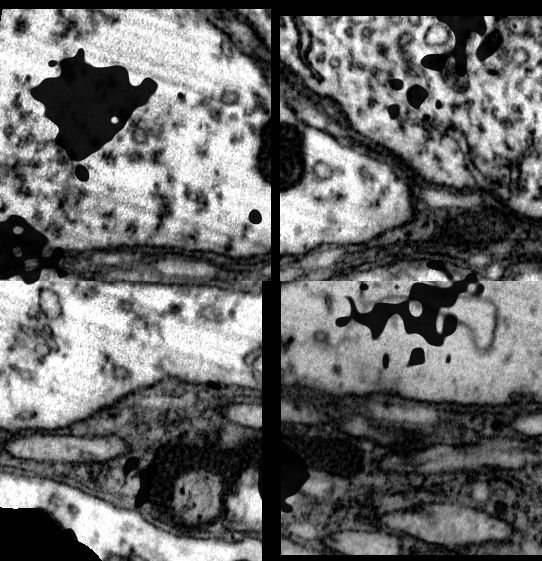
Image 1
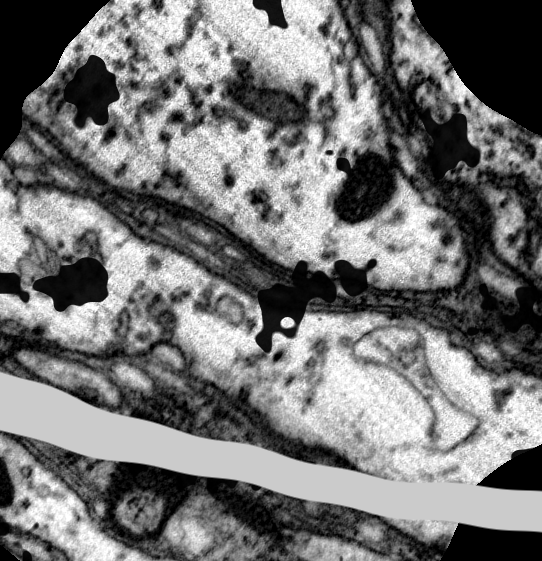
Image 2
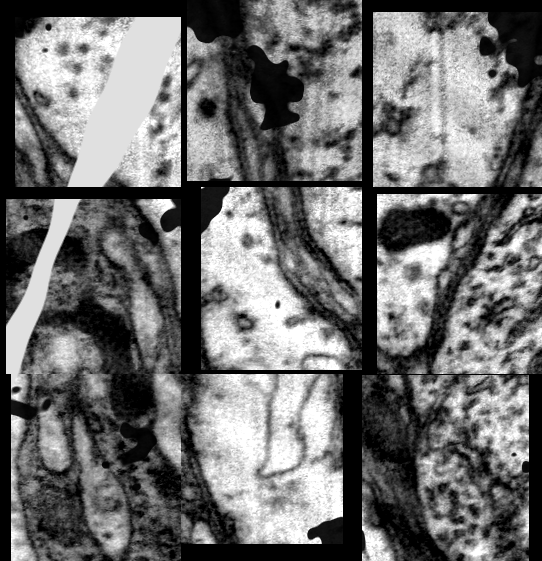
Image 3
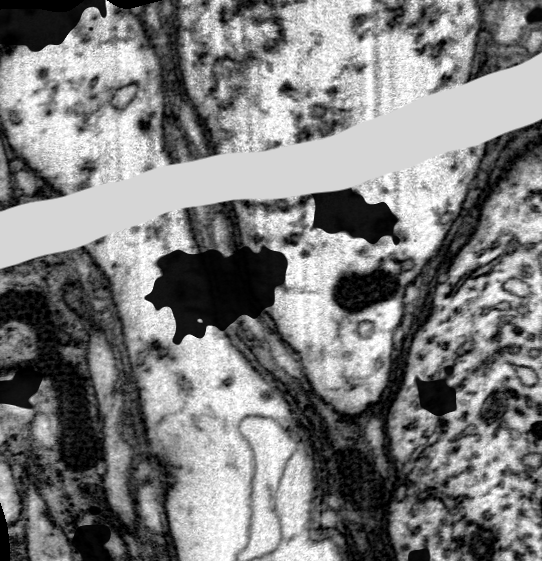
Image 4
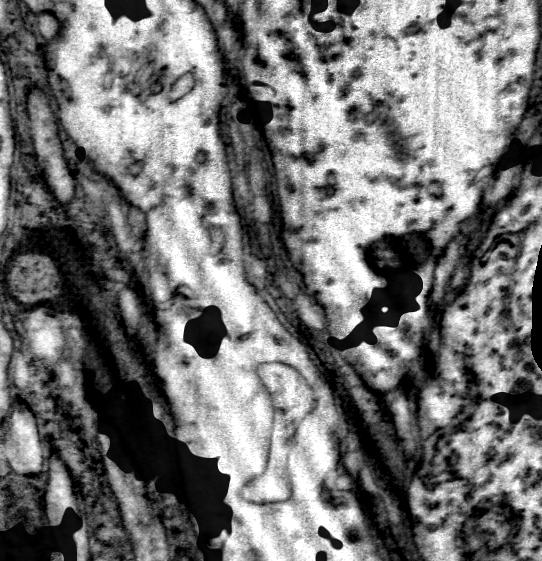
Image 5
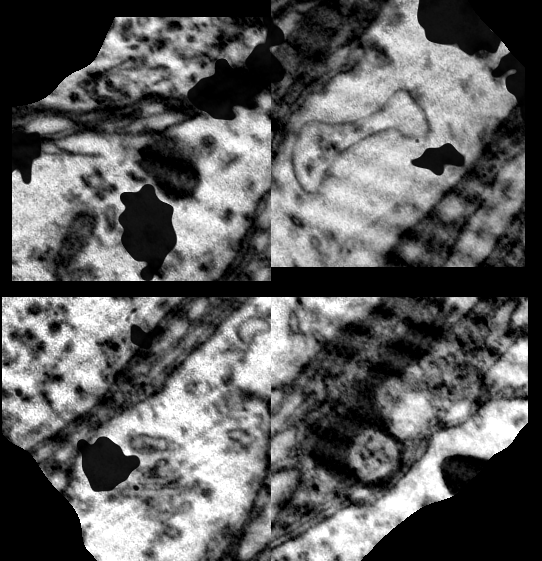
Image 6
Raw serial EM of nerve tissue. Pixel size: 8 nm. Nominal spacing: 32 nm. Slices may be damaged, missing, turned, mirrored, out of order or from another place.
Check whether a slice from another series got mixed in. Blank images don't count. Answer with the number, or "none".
none

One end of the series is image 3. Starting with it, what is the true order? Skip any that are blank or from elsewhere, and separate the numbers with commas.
3, 4, 1, 5, 6, 2

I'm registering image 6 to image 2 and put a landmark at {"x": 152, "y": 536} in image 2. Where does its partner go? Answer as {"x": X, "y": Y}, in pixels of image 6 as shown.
{"x": 402, "y": 450}

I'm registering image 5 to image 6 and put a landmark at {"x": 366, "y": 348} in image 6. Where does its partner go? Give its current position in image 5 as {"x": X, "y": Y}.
{"x": 124, "y": 336}

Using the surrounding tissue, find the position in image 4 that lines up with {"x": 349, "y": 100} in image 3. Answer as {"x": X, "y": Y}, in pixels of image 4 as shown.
{"x": 282, "y": 117}

